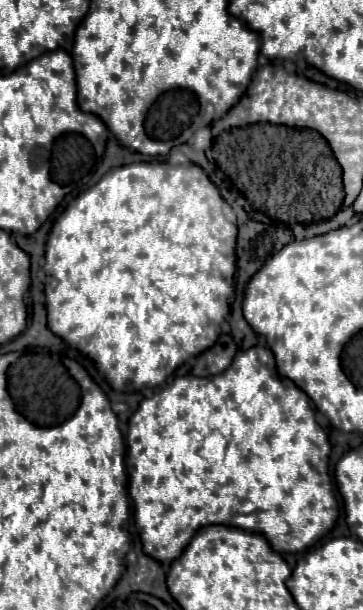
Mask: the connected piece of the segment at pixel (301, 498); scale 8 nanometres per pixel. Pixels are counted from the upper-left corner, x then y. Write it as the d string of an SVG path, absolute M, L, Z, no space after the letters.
M250 348L250 350L238 352L234 362L230 364L230 368L224 370L222 374L216 374L212 378L198 378L198 376L176 378L170 386L158 390L152 398L142 400L138 410L130 416L126 444L128 444L128 452L126 452L128 492L134 502L136 528L140 534L144 554L148 554L150 558L154 558L158 562L176 560L200 528L216 526L216 524L240 528L244 532L262 534L278 554L300 552L300 550L312 546L314 542L318 542L334 526L334 522L338 518L338 502L336 502L336 496L332 490L332 478L328 474L328 454L330 454L328 436L314 420L310 402L308 402L308 398L302 398L302 390L290 378L284 378L278 374L274 356L268 348Z

